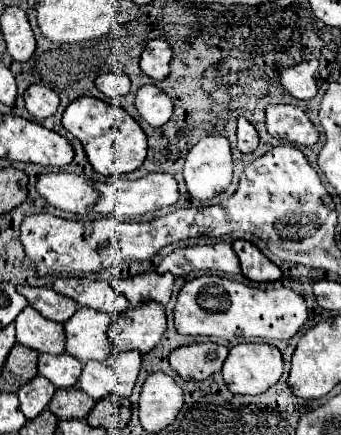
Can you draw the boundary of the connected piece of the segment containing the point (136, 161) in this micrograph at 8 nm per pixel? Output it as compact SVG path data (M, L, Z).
M79 97L69 103L69 109L63 113L63 127L75 135L93 169L101 175L121 175L141 167L147 155L147 137L139 123L121 107L109 105L95 97Z

